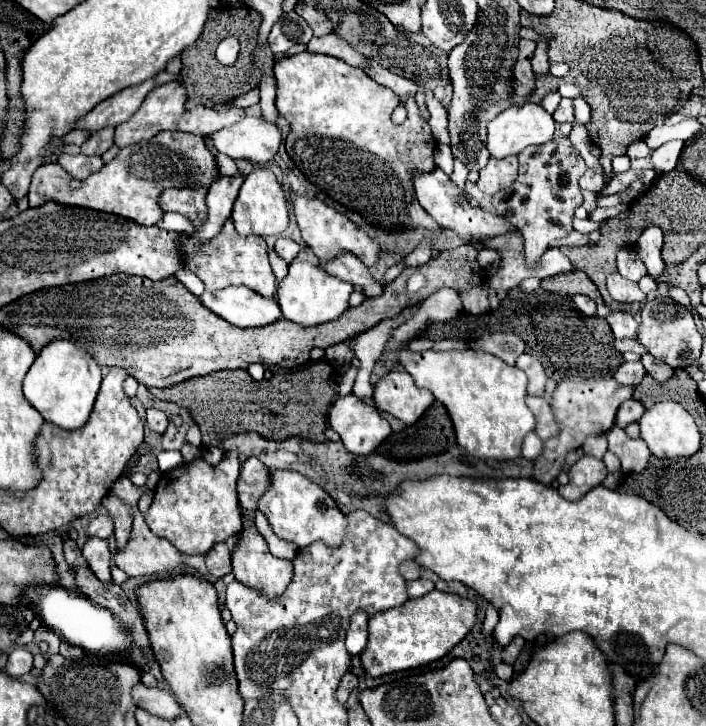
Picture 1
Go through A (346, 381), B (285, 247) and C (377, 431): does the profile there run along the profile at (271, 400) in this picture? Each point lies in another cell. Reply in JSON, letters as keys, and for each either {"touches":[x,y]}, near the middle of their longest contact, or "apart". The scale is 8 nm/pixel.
{"A":{"touches":[336,387]},"B":"apart","C":{"touches":[328,410]}}

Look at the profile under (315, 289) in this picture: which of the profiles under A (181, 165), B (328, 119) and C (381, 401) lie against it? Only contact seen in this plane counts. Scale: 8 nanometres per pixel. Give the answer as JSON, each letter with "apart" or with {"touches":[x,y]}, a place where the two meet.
{"A":"apart","B":"apart","C":"apart"}

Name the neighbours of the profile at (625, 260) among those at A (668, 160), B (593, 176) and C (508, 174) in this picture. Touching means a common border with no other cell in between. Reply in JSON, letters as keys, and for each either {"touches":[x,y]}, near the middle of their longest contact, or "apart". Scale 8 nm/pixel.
{"A":"apart","B":"apart","C":"apart"}

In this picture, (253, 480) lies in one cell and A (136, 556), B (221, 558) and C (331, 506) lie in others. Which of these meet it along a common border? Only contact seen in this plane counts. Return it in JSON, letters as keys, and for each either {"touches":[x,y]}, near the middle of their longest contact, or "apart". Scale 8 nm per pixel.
{"A":"apart","B":"apart","C":{"touches":[266,490]}}

